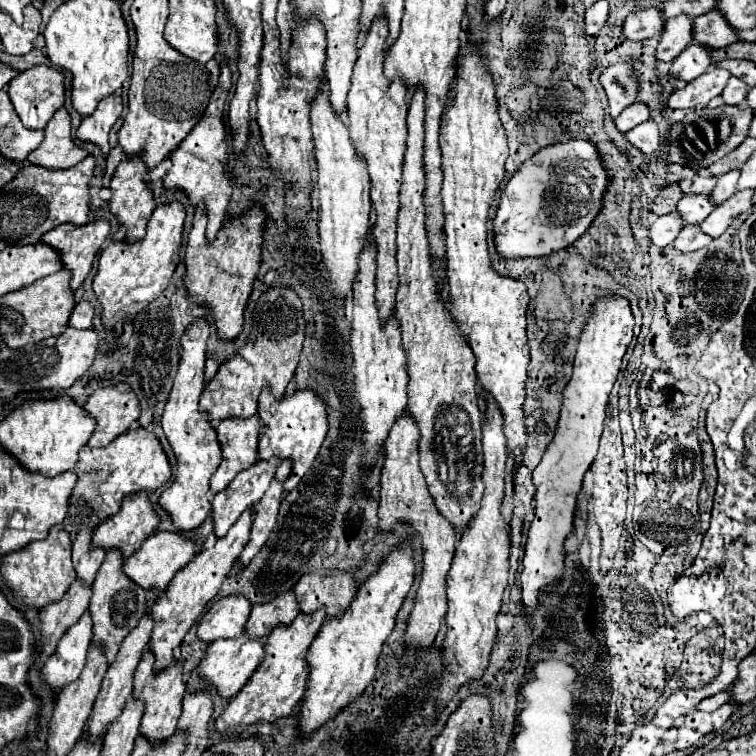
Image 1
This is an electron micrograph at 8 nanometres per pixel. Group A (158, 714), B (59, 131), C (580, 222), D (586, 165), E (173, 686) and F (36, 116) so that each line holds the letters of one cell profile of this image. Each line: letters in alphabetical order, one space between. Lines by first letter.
A E
B
C D
F

